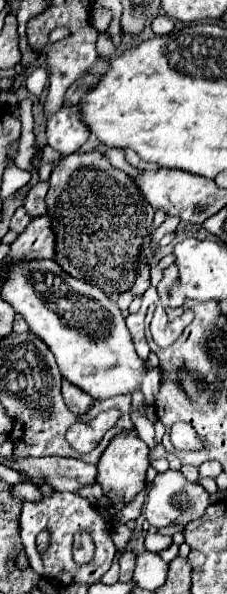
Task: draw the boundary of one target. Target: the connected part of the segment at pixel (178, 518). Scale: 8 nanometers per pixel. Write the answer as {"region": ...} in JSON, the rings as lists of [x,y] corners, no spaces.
{"region":[[[165,471],[165,473],[157,473],[155,481],[151,483],[143,505],[143,513],[155,529],[171,527],[171,525],[185,527],[189,521],[201,519],[207,507],[209,507],[209,493],[201,485],[189,483],[181,471]]]}

